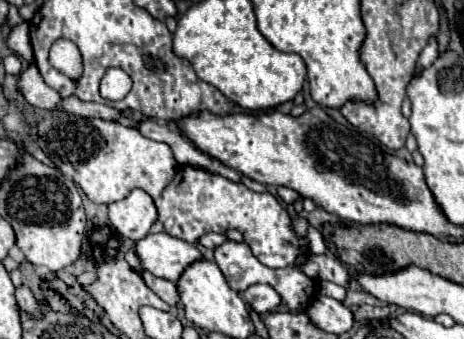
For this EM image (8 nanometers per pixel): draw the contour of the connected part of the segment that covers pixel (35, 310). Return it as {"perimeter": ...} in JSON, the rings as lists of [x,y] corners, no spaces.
{"perimeter":[[[20,286],[20,288],[16,288],[16,302],[18,302],[18,306],[22,308],[22,310],[26,310],[28,314],[32,314],[32,316],[40,316],[40,308],[38,308],[38,304],[36,304],[36,298],[34,298],[34,294],[30,292],[30,288],[26,288],[26,286]]]}

